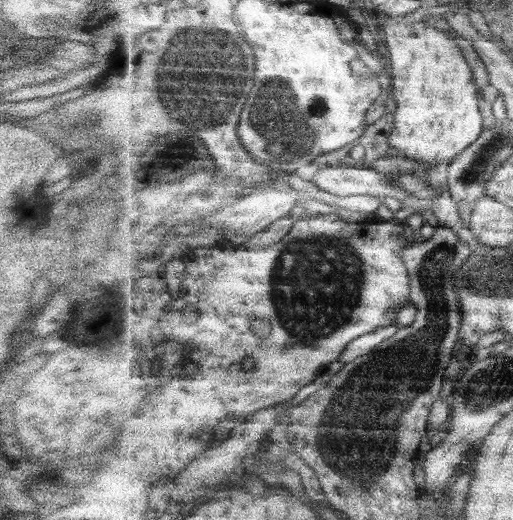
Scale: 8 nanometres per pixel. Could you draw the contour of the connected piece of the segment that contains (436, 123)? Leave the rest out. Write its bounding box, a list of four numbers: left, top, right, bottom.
[385,18,486,168]

